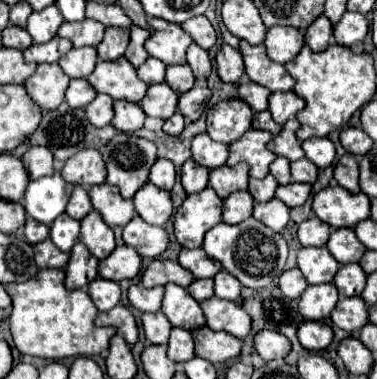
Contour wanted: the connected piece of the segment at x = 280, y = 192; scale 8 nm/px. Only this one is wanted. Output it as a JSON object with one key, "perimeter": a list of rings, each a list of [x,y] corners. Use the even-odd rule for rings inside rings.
{"perimeter":[[[291,182],[291,184],[279,186],[275,192],[275,198],[279,198],[287,208],[295,208],[295,206],[301,206],[309,198],[309,192],[311,192],[309,184]]]}

